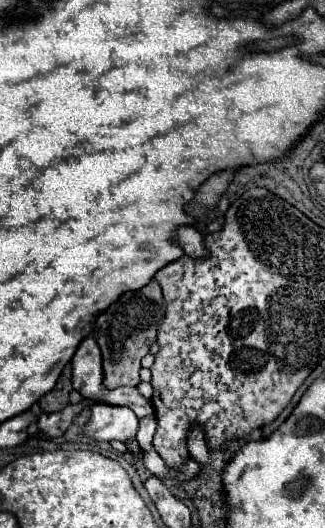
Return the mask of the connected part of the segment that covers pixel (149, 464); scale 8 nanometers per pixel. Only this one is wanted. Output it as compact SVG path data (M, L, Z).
M151 447L149 451L143 451L143 465L145 469L149 469L153 475L157 475L159 479L165 477L165 471L167 471L167 465L165 461L159 457L159 453Z

